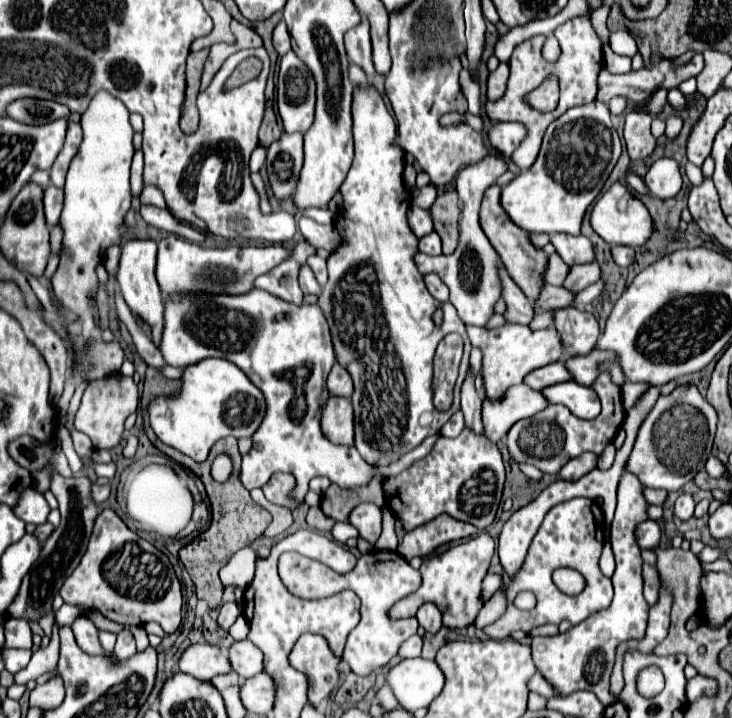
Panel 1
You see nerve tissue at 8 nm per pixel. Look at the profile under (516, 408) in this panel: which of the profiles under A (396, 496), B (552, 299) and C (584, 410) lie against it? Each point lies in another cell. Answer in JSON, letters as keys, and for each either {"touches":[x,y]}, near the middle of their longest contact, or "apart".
{"A":{"touches":[489,439]},"B":"apart","C":{"touches":[545,397]}}

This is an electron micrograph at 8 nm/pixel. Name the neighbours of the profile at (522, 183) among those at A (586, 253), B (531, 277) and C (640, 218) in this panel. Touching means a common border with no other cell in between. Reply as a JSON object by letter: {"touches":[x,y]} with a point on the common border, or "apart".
{"A":{"touches":[565,233]},"B":{"touches":[509,215]},"C":{"touches":[599,195]}}

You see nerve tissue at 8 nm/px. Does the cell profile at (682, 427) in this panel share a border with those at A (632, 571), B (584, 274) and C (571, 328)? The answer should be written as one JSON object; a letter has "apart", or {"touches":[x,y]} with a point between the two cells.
{"A":{"touches":[636,477]},"B":"apart","C":"apart"}

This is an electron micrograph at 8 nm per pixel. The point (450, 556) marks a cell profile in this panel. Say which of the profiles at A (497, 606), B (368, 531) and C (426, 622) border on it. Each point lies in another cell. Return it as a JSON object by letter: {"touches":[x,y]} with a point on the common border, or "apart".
{"A":{"touches":[478,612]},"B":"apart","C":{"touches":[436,607]}}

